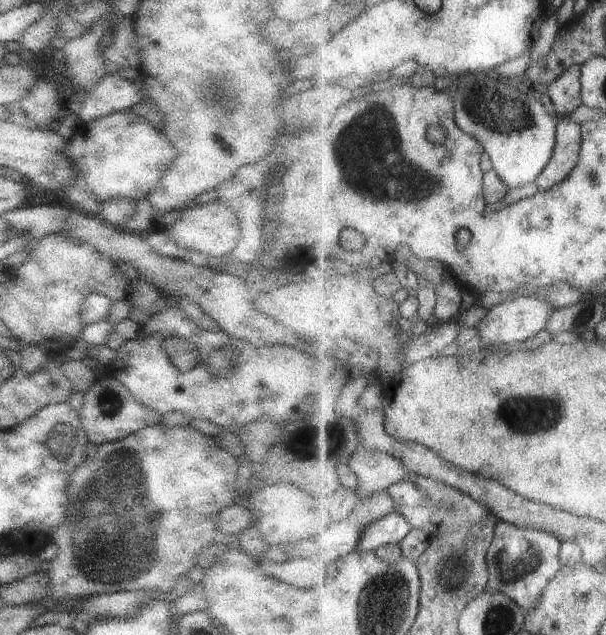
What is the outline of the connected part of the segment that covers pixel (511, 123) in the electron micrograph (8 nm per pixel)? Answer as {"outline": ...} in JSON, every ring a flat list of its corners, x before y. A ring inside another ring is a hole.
{"outline":[[496,70,474,72,450,78,449,87,454,86,455,121,461,130,475,137,482,145,485,154,493,164,498,178,508,186,508,190,522,188,526,184,536,182,553,158,557,146,557,125,559,120,552,116,546,106,535,94,529,94,520,81,511,81,501,77]]}

